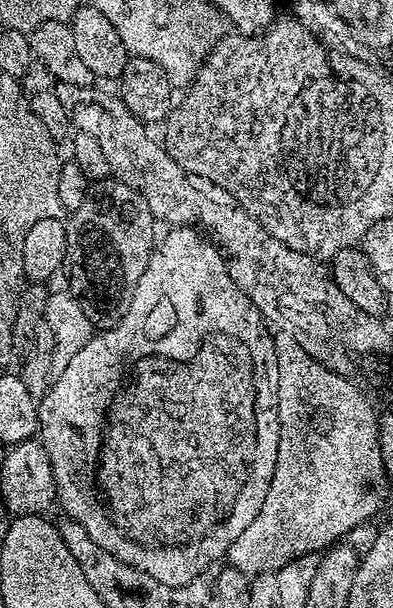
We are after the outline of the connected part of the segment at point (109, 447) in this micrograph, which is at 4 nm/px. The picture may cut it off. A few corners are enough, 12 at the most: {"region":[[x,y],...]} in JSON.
{"region":[[176,228],[37,409],[64,515],[158,585],[255,522],[277,350]]}

